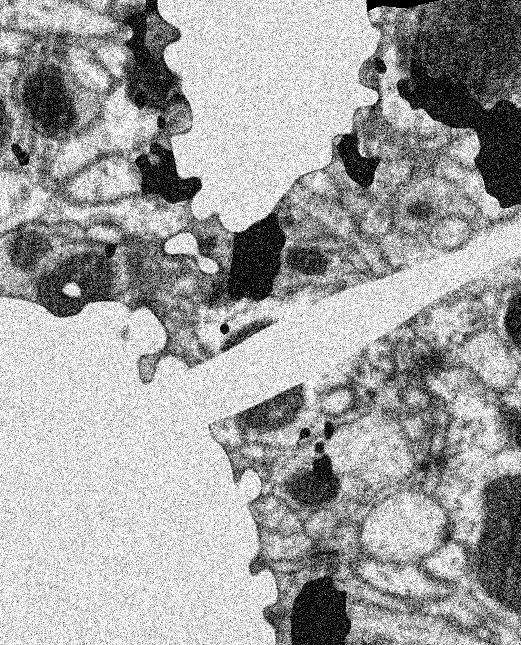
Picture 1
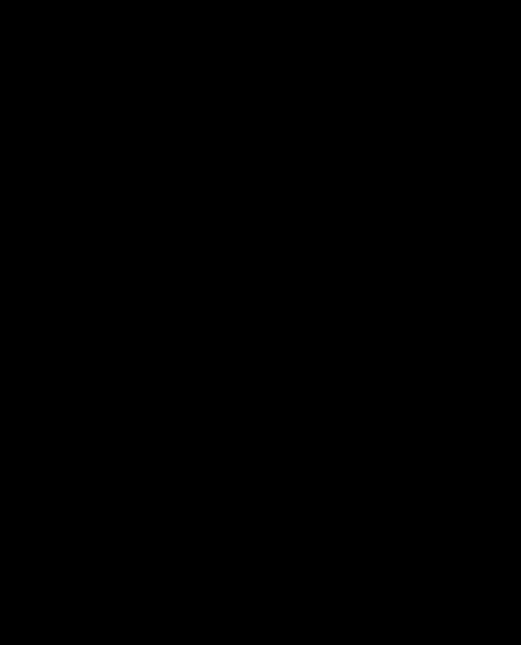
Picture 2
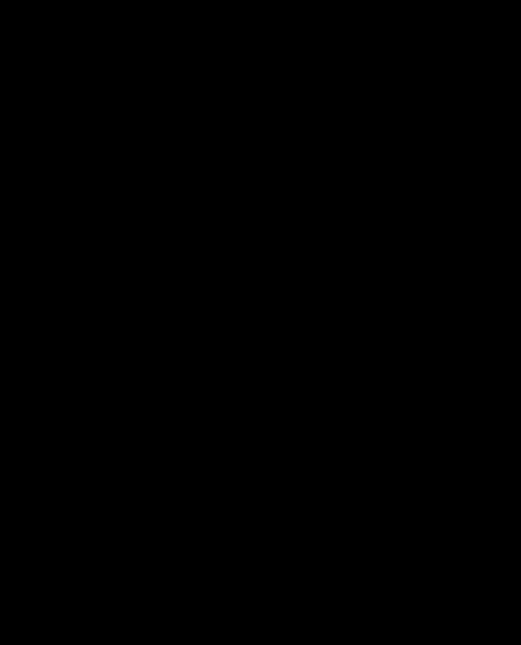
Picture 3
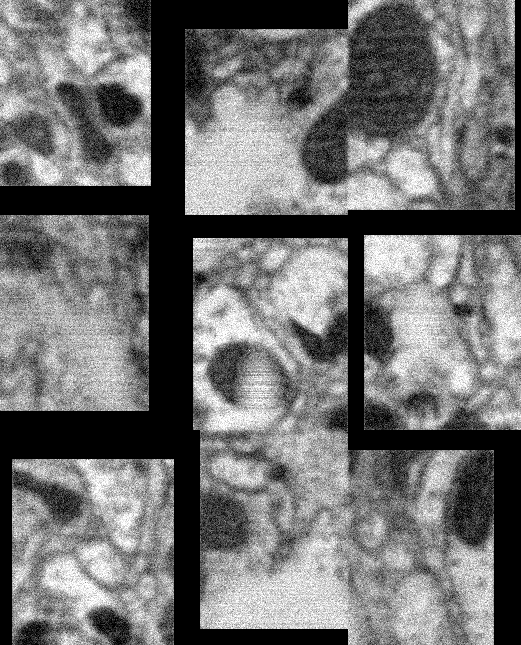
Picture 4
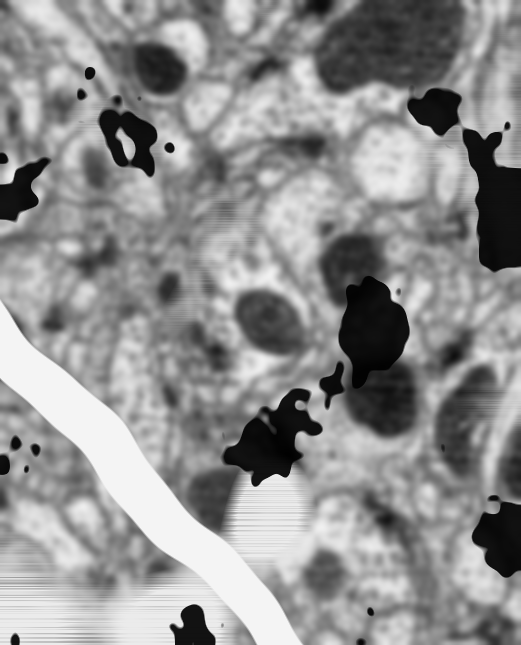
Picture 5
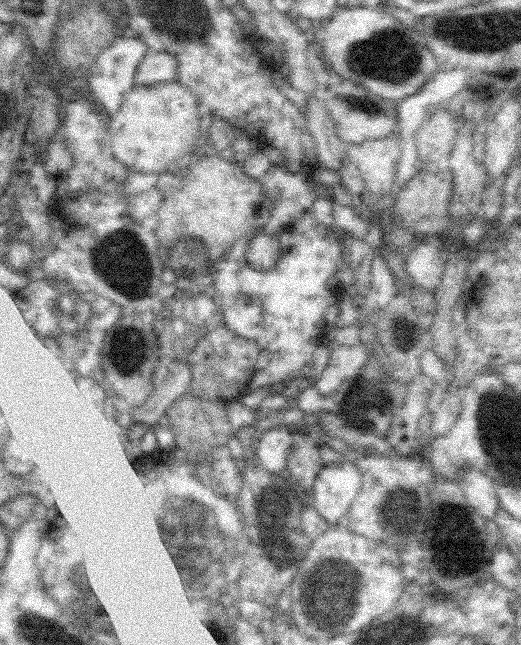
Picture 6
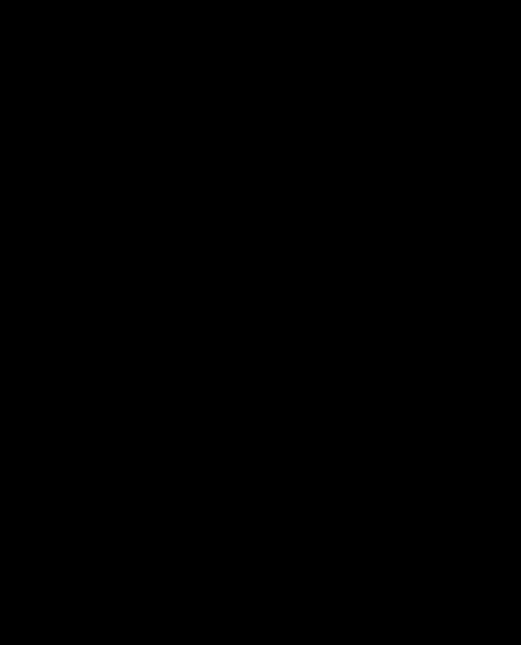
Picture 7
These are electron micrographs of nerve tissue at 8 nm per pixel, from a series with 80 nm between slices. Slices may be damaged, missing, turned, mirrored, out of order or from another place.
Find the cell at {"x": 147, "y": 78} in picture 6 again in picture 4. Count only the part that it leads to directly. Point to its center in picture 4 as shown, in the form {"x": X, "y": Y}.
{"x": 409, "y": 169}

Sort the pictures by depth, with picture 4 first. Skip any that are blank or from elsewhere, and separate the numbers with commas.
4, 5, 1, 6

